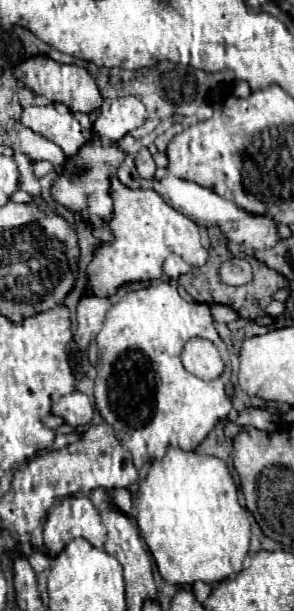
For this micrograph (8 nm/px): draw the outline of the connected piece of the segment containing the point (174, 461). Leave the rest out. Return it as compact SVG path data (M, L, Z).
M169 448L163 460L155 460L139 484L135 500L135 520L141 538L147 542L157 570L163 580L177 586L191 586L195 582L217 584L227 580L231 574L243 570L243 560L249 552L249 514L239 504L237 486L223 460L215 456L197 456L195 452L183 452L179 448Z

